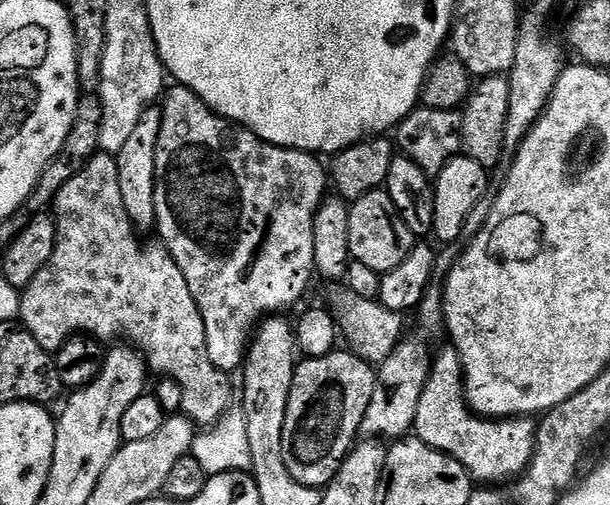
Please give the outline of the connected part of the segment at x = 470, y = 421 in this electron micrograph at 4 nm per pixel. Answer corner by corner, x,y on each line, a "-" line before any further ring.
446,346
439,356
437,353
433,357
430,377
424,386
424,394
420,394
420,406
416,406
412,432
437,452
445,452
453,460
459,460
475,481
490,486
509,482
526,471
538,437
533,419
525,416
487,418
470,409
466,403
462,360
452,346

